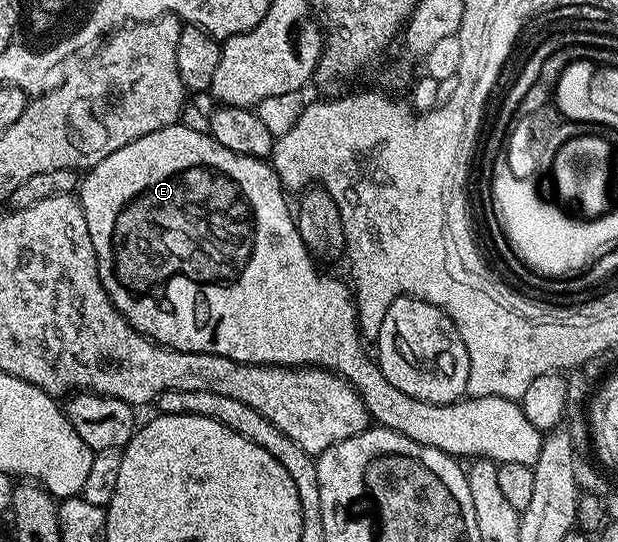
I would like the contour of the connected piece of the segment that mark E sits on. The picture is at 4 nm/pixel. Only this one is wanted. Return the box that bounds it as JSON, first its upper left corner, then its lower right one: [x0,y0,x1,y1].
[77,125,545,467]

